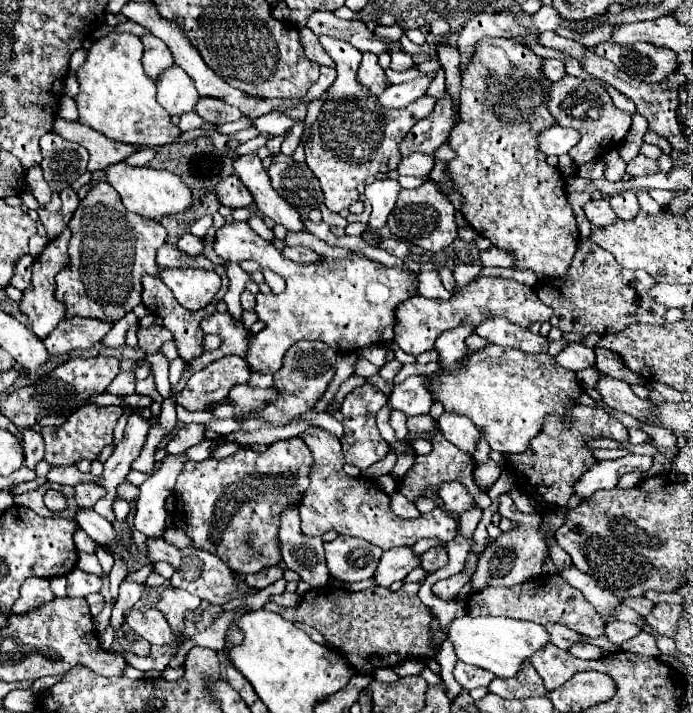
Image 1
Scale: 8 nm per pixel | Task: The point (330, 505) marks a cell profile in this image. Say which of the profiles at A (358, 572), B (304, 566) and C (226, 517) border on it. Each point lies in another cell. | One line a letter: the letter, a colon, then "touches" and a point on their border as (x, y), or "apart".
A: touches (363, 539)
B: touches (300, 525)
C: touches (311, 466)

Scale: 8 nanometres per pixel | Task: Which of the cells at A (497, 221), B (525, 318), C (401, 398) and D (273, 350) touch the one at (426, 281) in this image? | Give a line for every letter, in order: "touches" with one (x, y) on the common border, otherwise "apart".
A: apart
B: touches (435, 298)
C: apart
D: touches (418, 281)

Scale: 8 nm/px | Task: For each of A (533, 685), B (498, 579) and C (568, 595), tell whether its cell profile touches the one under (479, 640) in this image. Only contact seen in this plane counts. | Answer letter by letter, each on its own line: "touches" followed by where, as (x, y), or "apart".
A: touches (512, 675)
B: apart
C: touches (505, 616)

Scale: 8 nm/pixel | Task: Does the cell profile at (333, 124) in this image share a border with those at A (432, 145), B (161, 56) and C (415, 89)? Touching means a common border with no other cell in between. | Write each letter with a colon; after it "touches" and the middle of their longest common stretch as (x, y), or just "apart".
A: touches (412, 127)
B: apart
C: touches (393, 108)

